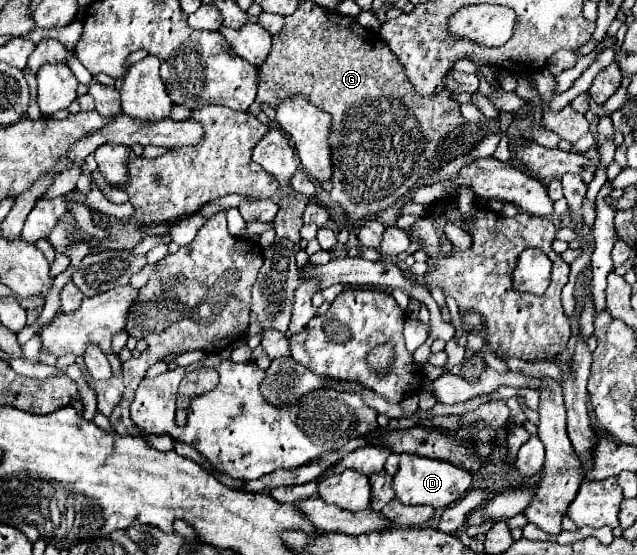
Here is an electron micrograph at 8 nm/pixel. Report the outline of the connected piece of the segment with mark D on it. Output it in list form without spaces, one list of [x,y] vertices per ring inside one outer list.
[[[402,453],[400,469],[392,479],[392,489],[396,493],[396,499],[404,505],[430,505],[434,509],[442,509],[462,499],[470,489],[470,483],[472,483],[470,473],[464,473],[462,469],[448,465],[446,461],[432,461],[426,457],[416,457],[412,453]]]

